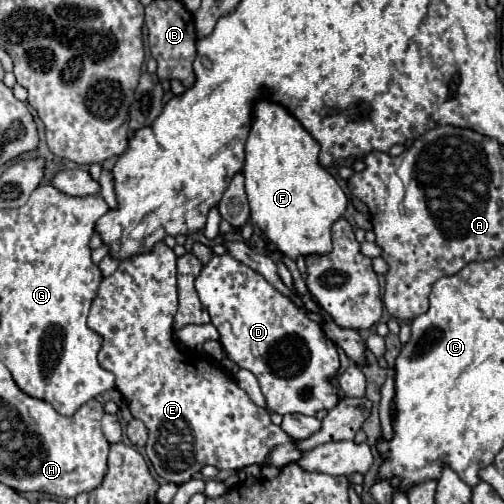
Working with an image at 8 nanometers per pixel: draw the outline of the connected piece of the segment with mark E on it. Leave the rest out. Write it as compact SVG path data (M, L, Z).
M159 241L149 253L127 257L119 263L113 275L103 277L87 317L87 325L103 337L103 347L99 351L101 367L115 375L115 385L127 399L131 415L141 419L149 429L147 457L153 463L153 469L165 481L181 485L205 465L225 471L239 471L245 465L261 465L261 461L269 457L269 449L273 449L273 457L269 457L269 465L273 467L297 461L297 457L301 457L301 449L293 449L295 439L271 423L269 411L265 407L257 407L237 385L233 375L229 375L219 363L205 359L205 355L187 353L177 345L173 335L175 311L171 311L177 309L175 263L177 255L163 241Z

